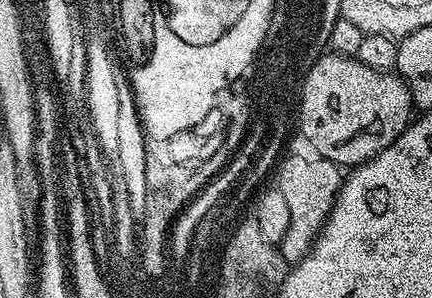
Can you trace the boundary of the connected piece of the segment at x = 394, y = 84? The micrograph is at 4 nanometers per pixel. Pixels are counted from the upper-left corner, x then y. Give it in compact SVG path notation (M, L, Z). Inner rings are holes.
M327 52L306 83L302 125L321 149L319 157L327 157L339 167L353 167L387 149L410 124L410 112L415 109L408 87L397 72L381 73L360 63L357 57Z

